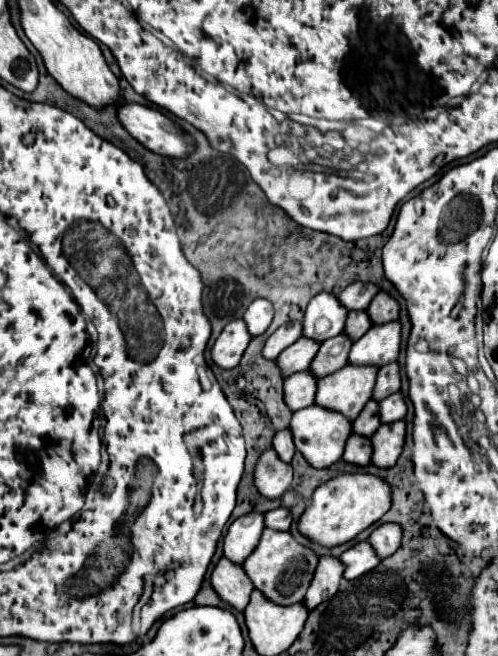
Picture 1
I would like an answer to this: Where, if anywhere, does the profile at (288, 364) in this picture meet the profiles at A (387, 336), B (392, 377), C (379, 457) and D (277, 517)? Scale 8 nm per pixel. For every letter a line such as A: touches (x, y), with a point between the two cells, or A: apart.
A: apart
B: apart
C: apart
D: apart

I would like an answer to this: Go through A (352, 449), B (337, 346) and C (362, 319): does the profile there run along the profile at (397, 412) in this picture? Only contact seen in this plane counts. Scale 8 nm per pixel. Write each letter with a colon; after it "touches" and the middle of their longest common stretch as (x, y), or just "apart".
A: apart
B: apart
C: apart

